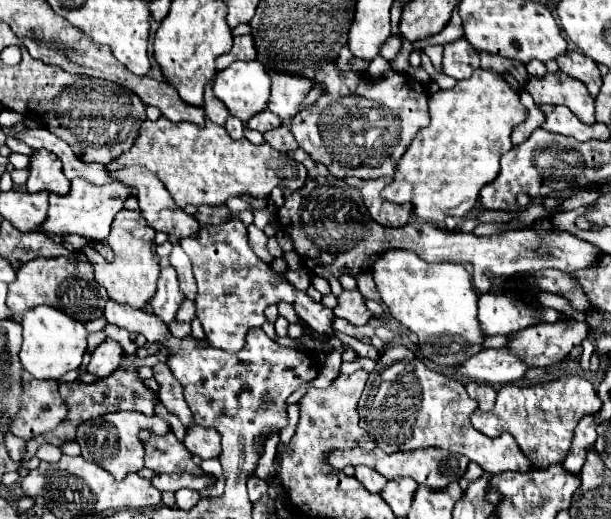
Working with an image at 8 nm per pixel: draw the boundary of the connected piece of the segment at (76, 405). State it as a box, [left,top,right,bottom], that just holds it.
[23,367,159,461]

